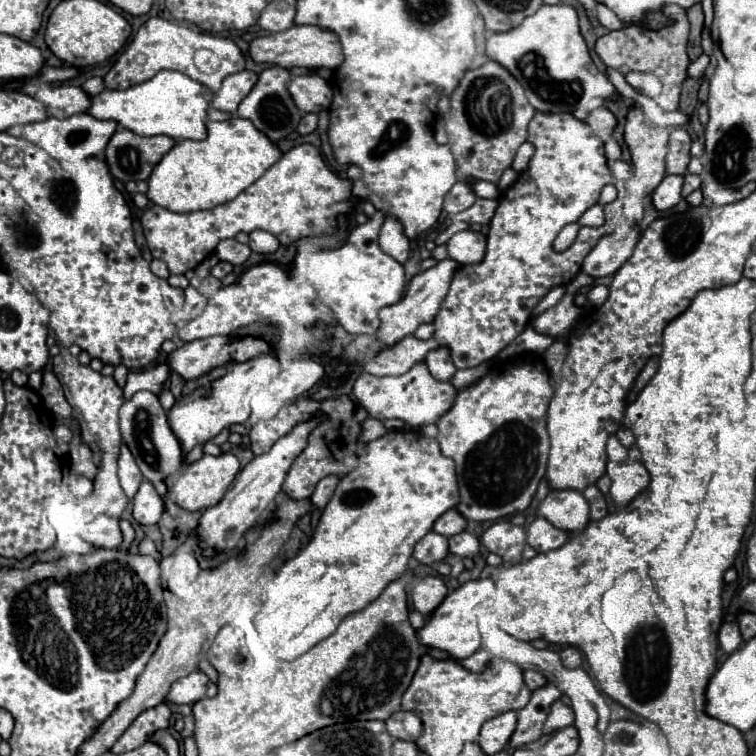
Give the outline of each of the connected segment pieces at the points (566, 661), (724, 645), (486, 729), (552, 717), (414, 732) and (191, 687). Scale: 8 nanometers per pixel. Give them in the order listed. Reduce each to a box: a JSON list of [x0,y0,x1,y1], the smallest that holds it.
[[561,647,581,669],[719,621,743,653],[479,711,517,755],[543,701,575,735],[387,711,423,741],[167,671,209,705]]

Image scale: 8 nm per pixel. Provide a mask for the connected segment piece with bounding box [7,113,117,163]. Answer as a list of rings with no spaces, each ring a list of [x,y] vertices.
[[[77,113],[67,119],[55,119],[55,117],[49,119],[47,117],[45,121],[17,125],[17,127],[11,127],[7,133],[15,135],[15,137],[25,137],[27,141],[39,145],[59,163],[75,163],[75,161],[81,161],[81,159],[87,159],[93,155],[101,155],[103,149],[107,147],[107,141],[113,137],[115,131],[117,131],[117,121],[99,121],[99,119],[91,117],[89,113]]]

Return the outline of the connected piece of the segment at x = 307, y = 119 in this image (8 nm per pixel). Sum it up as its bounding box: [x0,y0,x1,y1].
[297,113,319,135]

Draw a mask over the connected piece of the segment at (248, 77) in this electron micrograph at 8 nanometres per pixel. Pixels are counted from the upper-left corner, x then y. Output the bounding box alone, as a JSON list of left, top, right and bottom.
[211,71,259,113]

